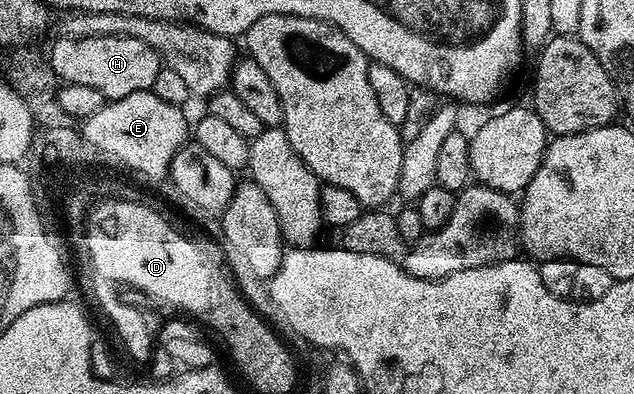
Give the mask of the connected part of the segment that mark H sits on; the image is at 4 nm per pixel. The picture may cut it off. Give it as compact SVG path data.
M65 36L53 39L52 53L49 54L47 63L50 71L57 81L78 86L91 86L104 96L105 101L126 98L126 94L146 92L154 86L154 77L162 67L162 61L153 48L146 46L138 38L129 36L95 36L94 38L66 38Z

